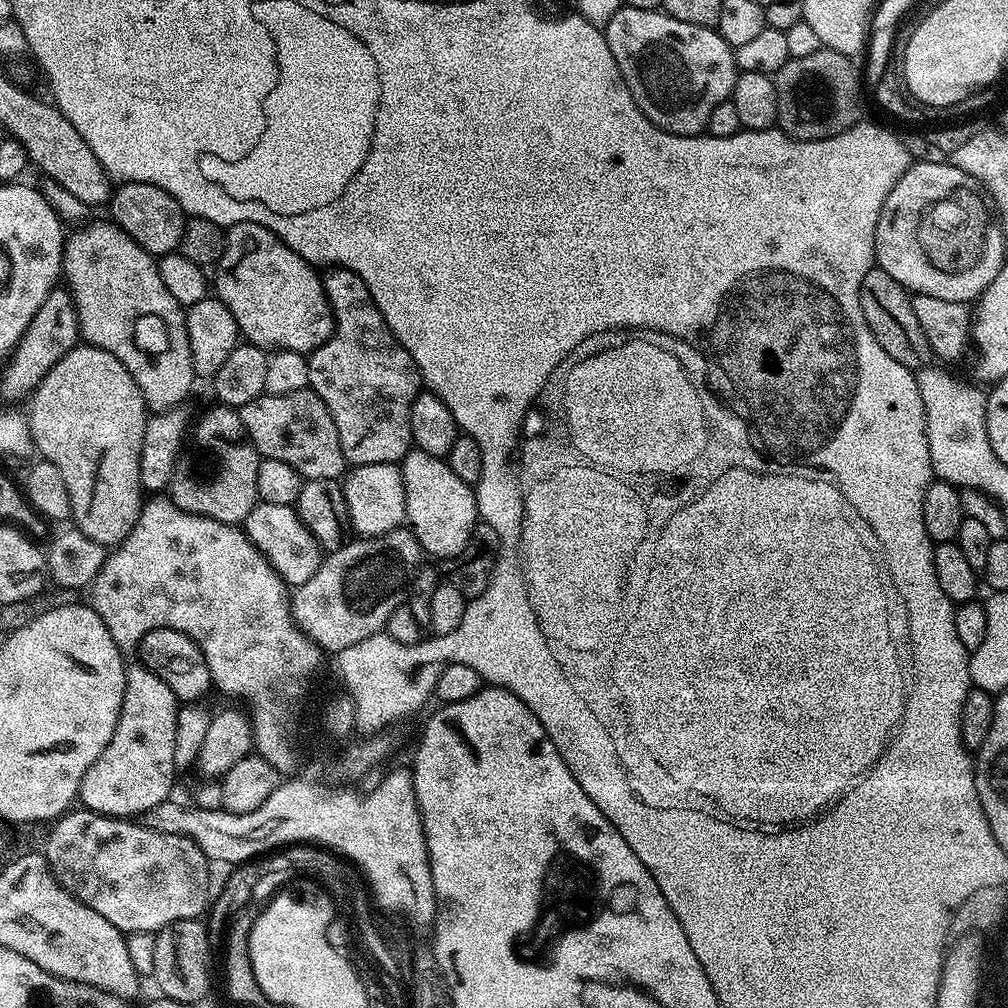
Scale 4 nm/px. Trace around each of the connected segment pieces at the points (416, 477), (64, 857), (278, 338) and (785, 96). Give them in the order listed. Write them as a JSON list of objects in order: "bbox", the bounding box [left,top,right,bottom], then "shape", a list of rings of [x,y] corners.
[{"bbox":[399,447,478,562],"shape":[[[413,447],[399,465],[406,490],[407,527],[427,555],[429,552],[441,562],[451,560],[464,549],[466,542],[470,542],[478,523],[473,485],[462,482],[441,457],[426,454],[421,448]]]},{"bbox":[42,810,210,934],"shape":[[[69,810],[51,825],[48,841],[42,845],[54,878],[71,896],[90,910],[102,914],[119,932],[155,934],[176,920],[203,917],[210,907],[208,855],[188,836],[158,834],[128,818],[101,816],[87,810]]]},{"bbox":[214,220,334,354],"shape":[[[247,220],[246,222],[238,222],[231,225],[227,229],[224,238],[224,252],[220,256],[218,263],[215,265],[214,271],[214,292],[219,300],[226,306],[226,310],[230,310],[230,314],[234,314],[234,322],[240,327],[241,337],[247,343],[253,344],[256,347],[263,348],[265,350],[279,350],[281,352],[302,352],[310,354],[318,346],[330,339],[332,336],[332,330],[334,327],[334,321],[332,319],[332,307],[330,302],[326,298],[324,293],[324,282],[321,273],[317,271],[313,265],[308,264],[298,255],[294,250],[290,250],[290,246],[286,246],[286,242],[282,242],[279,236],[275,236],[273,232],[266,226],[258,226],[254,222]]]},{"bbox":[774,47,862,140],"shape":[[[826,47],[820,49],[814,54],[809,54],[806,58],[790,58],[785,64],[780,67],[774,74],[776,81],[776,97],[778,98],[778,110],[776,111],[776,124],[780,131],[786,133],[787,136],[792,137],[793,140],[821,140],[822,138],[830,138],[834,134],[842,134],[846,129],[853,128],[855,124],[861,123],[862,116],[860,116],[860,80],[862,84],[862,76],[856,73],[853,57],[843,56],[834,50]]]}]

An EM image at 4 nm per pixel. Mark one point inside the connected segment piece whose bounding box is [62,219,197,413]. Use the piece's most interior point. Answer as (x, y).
(123, 307)

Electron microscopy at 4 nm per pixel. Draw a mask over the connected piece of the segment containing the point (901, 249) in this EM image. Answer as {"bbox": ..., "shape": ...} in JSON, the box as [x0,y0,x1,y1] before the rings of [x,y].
{"bbox":[875,162,1006,304],"shape":[[[912,162],[906,174],[898,178],[894,190],[886,194],[876,227],[875,263],[909,293],[938,298],[947,304],[968,304],[984,293],[986,286],[994,282],[998,270],[1006,263],[1004,240],[1006,234],[1000,229],[999,219],[990,211],[980,183],[970,178],[970,174],[951,162],[940,165]]]}

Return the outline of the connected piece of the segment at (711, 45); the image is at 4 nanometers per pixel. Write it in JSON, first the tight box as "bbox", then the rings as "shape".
{"bbox":[602,6,738,136],"shape":[[[621,6],[614,18],[603,25],[602,31],[634,102],[642,114],[654,122],[654,126],[675,136],[701,135],[707,129],[714,106],[731,97],[738,75],[736,58],[734,49],[720,37],[716,29],[678,22],[678,18],[670,18],[663,10],[647,12]]]}

